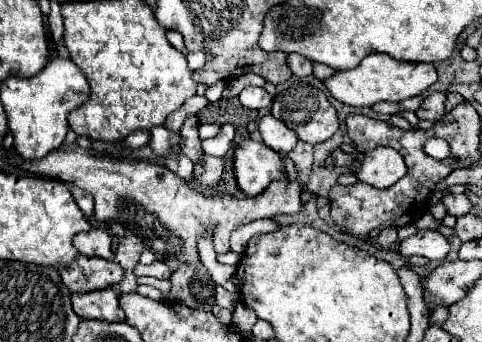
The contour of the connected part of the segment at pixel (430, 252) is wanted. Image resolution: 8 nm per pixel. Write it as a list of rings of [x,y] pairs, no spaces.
[[[417,231],[413,237],[401,241],[399,255],[411,257],[421,255],[427,259],[441,261],[449,253],[449,241],[439,231]]]

